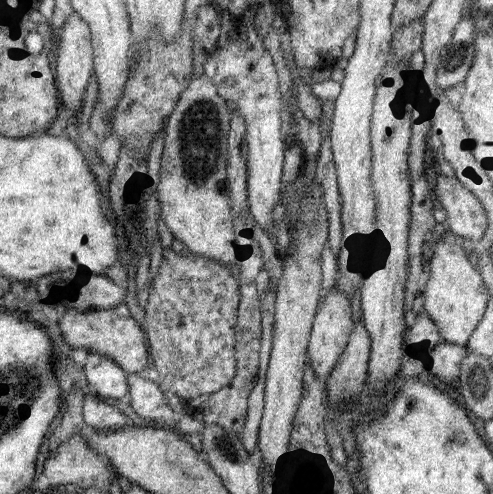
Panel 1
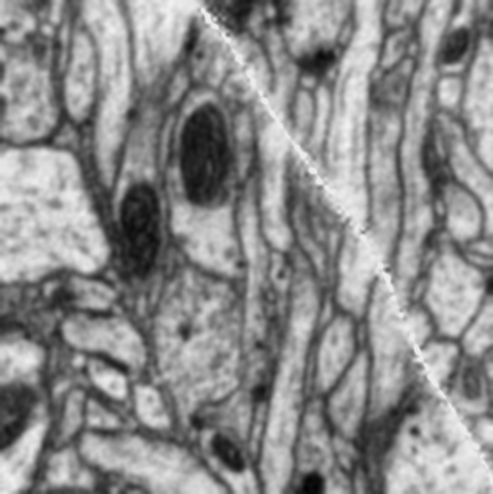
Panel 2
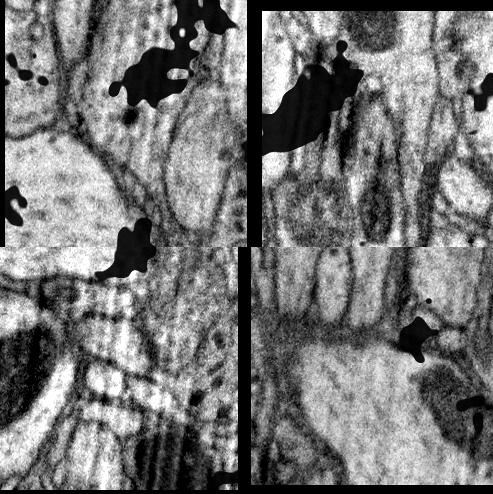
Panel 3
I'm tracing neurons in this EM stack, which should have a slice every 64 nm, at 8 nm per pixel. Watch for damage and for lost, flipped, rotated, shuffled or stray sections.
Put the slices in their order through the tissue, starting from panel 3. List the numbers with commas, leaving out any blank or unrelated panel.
3, 1, 2

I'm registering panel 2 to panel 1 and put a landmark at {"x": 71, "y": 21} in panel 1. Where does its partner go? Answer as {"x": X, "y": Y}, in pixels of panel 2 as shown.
{"x": 76, "y": 28}

